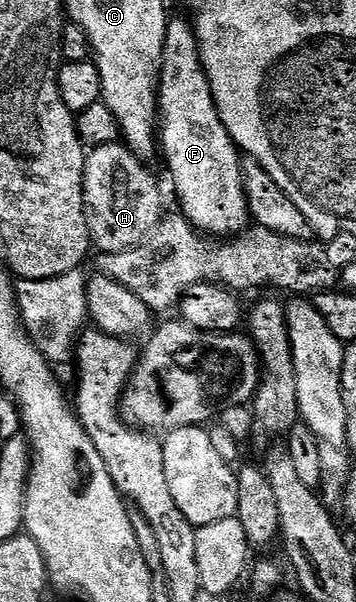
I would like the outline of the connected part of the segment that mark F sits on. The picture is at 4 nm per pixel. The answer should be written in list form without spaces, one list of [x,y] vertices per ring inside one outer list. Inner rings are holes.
[[[171,18],[167,22],[163,69],[159,75],[158,115],[161,117],[161,154],[163,152],[167,158],[167,168],[171,171],[172,182],[175,183],[175,196],[179,199],[178,211],[200,233],[208,237],[219,236],[211,238],[230,238],[239,235],[249,224],[247,195],[243,189],[241,153],[221,122],[215,99],[211,94],[211,83],[204,76],[203,66],[199,62],[199,49],[192,25],[184,20]]]

